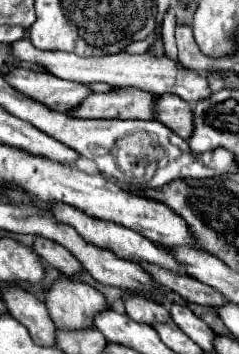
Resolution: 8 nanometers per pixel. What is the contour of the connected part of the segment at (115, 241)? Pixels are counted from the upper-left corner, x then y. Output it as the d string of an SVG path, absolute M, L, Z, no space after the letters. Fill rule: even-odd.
M47 205L45 209L51 211L53 215L57 215L57 219L59 219L61 223L73 225L73 227L77 229L77 233L79 233L85 241L89 241L89 243L93 243L93 245L97 245L97 247L103 247L103 249L107 247L107 249L111 249L111 251L113 251L117 257L121 257L121 259L129 259L129 261L139 259L139 261L147 261L147 263L165 267L165 269L169 269L169 271L183 271L181 265L173 259L173 255L169 255L165 249L157 247L153 241L141 237L139 233L135 233L135 231L131 231L131 229L125 229L125 227L121 227L121 225L117 225L117 223L97 221L97 219L85 217L81 211L69 207L69 205Z

